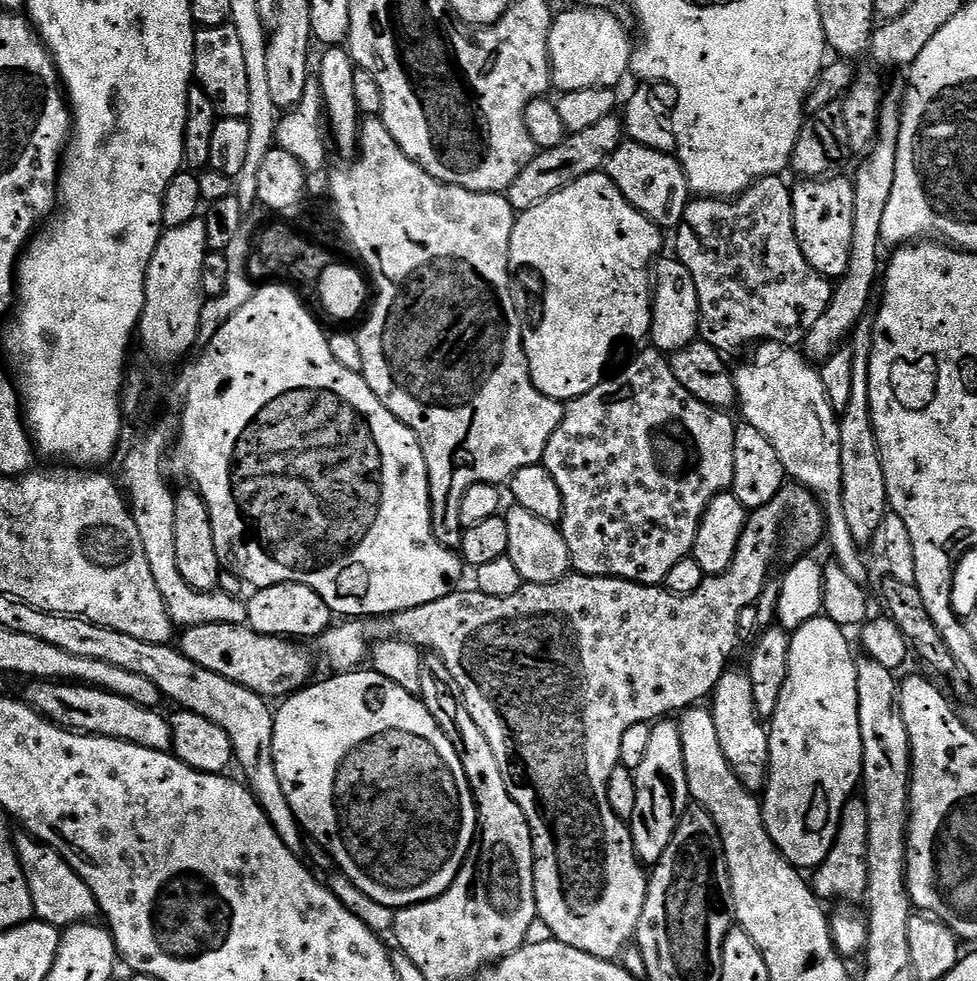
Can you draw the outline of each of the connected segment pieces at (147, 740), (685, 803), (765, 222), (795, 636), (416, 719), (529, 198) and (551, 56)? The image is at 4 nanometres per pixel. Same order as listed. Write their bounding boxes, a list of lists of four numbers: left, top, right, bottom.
[[27,682,172,752],[630,718,690,866],[674,176,833,354],[762,616,864,870],[274,670,478,910],[506,114,622,214],[548,6,634,92]]

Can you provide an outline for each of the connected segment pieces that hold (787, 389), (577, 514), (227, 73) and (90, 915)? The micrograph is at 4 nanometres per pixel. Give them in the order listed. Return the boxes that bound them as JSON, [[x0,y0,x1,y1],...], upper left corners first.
[[735,346,868,585],[543,350,737,585],[194,23,250,119],[15,834,101,929]]

